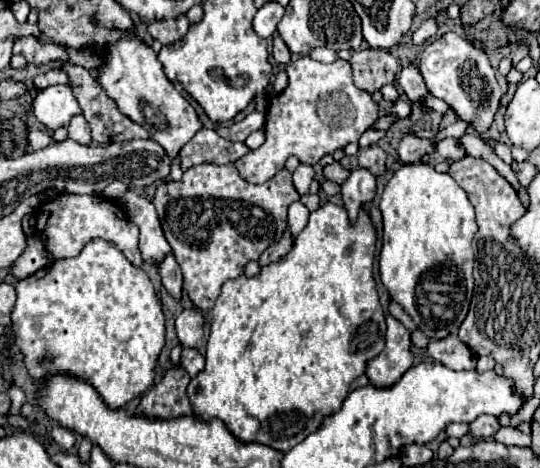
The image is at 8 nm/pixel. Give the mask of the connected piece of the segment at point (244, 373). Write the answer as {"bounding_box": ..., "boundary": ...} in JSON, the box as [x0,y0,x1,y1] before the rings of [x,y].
{"bounding_box":[188,204,386,452],"boundary":[[[324,204],[318,210],[310,212],[310,222],[306,224],[306,228],[298,234],[294,248],[290,250],[290,254],[276,262],[270,264],[266,268],[260,270],[260,274],[256,278],[234,278],[222,284],[222,292],[216,300],[216,306],[212,308],[212,326],[210,326],[210,338],[206,344],[206,366],[202,372],[198,372],[198,376],[194,376],[188,384],[188,398],[190,404],[194,408],[194,414],[200,420],[212,420],[218,418],[226,424],[226,428],[240,440],[240,442],[256,442],[256,444],[264,444],[270,446],[274,450],[280,452],[288,452],[290,448],[294,448],[296,444],[300,444],[310,432],[314,432],[314,428],[318,428],[318,424],[322,424],[322,416],[328,416],[330,412],[336,412],[342,406],[342,400],[348,396],[350,392],[350,384],[366,372],[366,362],[372,360],[374,356],[378,356],[384,348],[384,336],[386,336],[386,318],[382,312],[382,306],[378,302],[378,294],[376,294],[376,280],[374,280],[374,252],[376,252],[376,232],[374,226],[370,222],[368,212],[360,212],[356,222],[348,220],[346,210],[336,204]]]}

